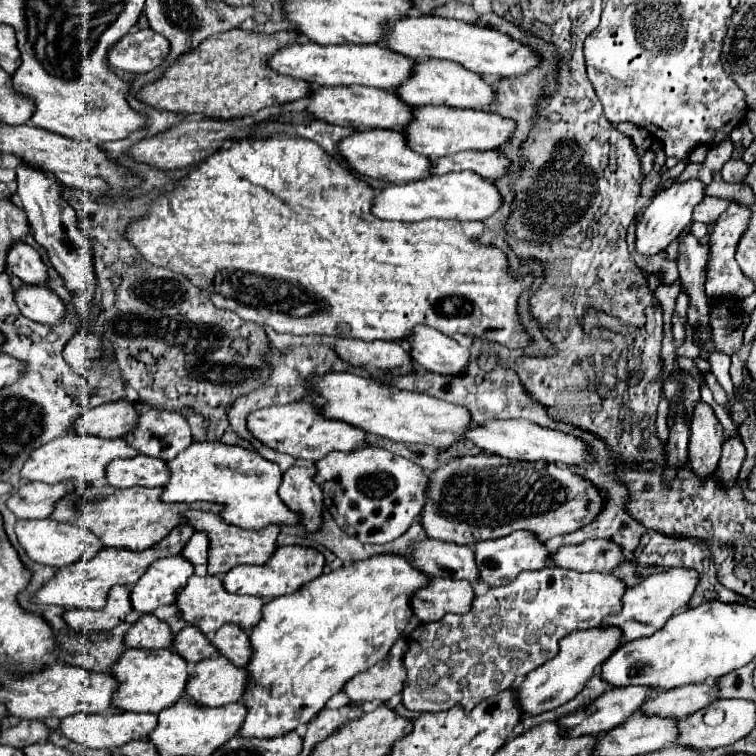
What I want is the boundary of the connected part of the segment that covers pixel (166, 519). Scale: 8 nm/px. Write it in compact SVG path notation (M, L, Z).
M98 480L84 488L82 498L78 496L78 514L74 516L74 492L62 498L54 514L50 518L54 520L70 520L80 526L88 528L94 534L100 536L106 548L128 548L128 550L144 550L150 548L150 544L158 544L168 532L184 524L184 504L166 504L160 500L162 488L146 488L146 486L132 486L132 488L112 488L106 484L106 480Z

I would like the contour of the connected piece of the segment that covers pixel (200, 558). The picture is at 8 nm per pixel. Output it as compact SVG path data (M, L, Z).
M196 532L196 534L188 540L188 544L184 546L182 554L184 554L184 558L188 558L194 566L206 564L206 560L208 560L208 546L210 546L210 540L208 540L206 532Z

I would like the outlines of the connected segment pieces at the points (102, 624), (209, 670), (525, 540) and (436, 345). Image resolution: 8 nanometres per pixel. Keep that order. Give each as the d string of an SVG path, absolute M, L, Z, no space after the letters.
M114 586L108 596L106 608L92 610L92 608L72 608L66 610L64 620L70 628L78 632L92 632L92 630L112 630L126 616L132 612L130 604L130 590L126 586Z
M224 656L208 658L192 668L186 694L204 706L224 706L242 700L246 692L246 668L230 664Z
M514 532L510 536L498 538L498 540L486 540L476 544L476 564L480 570L480 578L488 582L490 586L502 586L510 584L510 580L516 580L516 576L524 570L538 570L546 568L550 564L550 550L544 542L540 542L534 532Z
M418 326L414 328L414 334L408 338L408 342L412 360L424 366L426 370L444 376L458 376L466 372L470 352L454 338L430 326Z

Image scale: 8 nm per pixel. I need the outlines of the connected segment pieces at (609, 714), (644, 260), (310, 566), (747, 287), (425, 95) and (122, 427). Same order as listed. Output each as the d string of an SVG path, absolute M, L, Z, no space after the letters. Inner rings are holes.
M638 686L608 690L588 708L560 718L562 728L566 730L568 736L606 734L610 728L622 724L622 720L628 720L630 716L640 712L642 704L646 704L646 700L654 694L656 692L652 688L638 688Z
M634 224L628 228L628 249L631 259L637 266L647 273L654 273L662 284L672 284L679 278L679 271L675 261L663 260L659 255L646 256L636 252L636 236L634 236Z
M280 546L276 548L274 556L262 564L262 566L252 566L252 564L242 564L232 568L224 576L224 588L232 594L252 594L260 596L264 600L274 600L278 596L296 592L304 582L310 582L318 578L324 570L324 554L318 552L316 548L310 546Z
M732 202L728 206L728 210L718 218L718 224L714 226L712 234L710 234L710 264L708 264L708 274L706 274L706 294L714 300L722 298L722 296L730 296L730 300L742 300L746 296L750 296L754 292L754 282L748 280L736 260L736 248L738 248L738 240L742 238L742 232L746 230L746 224L750 224L750 206Z
M434 58L428 62L416 62L412 78L402 86L398 86L396 94L414 108L420 108L422 104L446 104L452 108L482 110L496 100L496 90L480 74L462 68L462 64L454 64L448 60L434 60Z
M116 400L110 404L100 404L90 412L84 412L74 424L72 430L76 434L94 434L102 438L120 438L134 430L138 424L138 408L136 402Z

